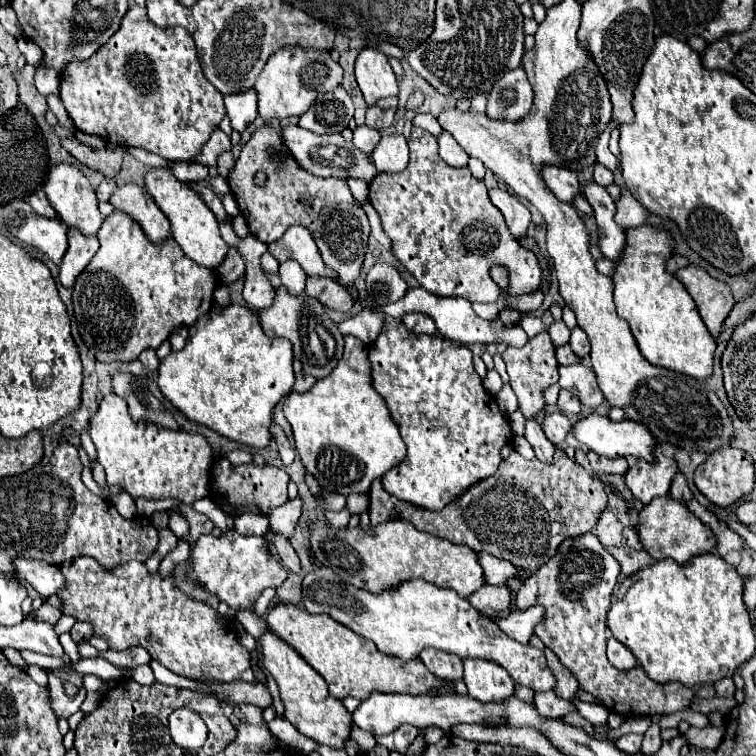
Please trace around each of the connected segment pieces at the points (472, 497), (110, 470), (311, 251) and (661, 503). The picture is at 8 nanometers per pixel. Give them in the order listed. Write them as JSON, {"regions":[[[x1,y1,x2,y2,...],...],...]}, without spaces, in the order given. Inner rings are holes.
{"regions":[[[557,447,553,465,539,463,539,459,527,461,513,451,507,459,503,459,493,477,471,485,441,511,411,507,411,503,403,503,389,495,383,489,381,479,375,479,369,489,367,511,371,527,383,521,409,521,419,531,431,533,439,539,463,543,477,553,507,559,529,577,555,555,557,547,567,537,591,531,605,505,607,495,603,491,603,483,597,477,591,477]],[[111,393,105,395,99,403,99,411,91,417,89,435,97,447,97,461,105,467,107,483,111,487,121,487,133,499,143,497,149,501,155,499,177,499,181,505,193,505,195,501,207,497,209,493,209,479,207,471,211,467,213,451,201,435,191,435,187,431,167,431,163,427,135,423,127,411,127,403,123,397]],[[299,225,289,227,287,233,283,235,283,239,271,243,267,251,269,251,279,263,283,263,283,261,287,261,287,259,297,261,307,275,333,277,333,279,335,279,335,275,331,275,331,271,327,271,327,267,323,267,319,249,317,249,311,233,309,233,305,227,299,227]],[[655,497,647,507,643,507,637,531,645,551,649,551,655,559,675,559,679,565,687,563,691,557,711,553,717,547,717,537,711,531,711,527,701,523,687,509,687,505,671,497]]]}

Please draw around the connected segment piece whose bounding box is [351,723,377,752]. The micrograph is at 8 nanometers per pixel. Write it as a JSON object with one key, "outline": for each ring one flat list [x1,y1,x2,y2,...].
{"outline":[[353,723,353,729,351,729,351,739,366,752,369,752,377,745,375,737,371,733,359,729,355,723]]}

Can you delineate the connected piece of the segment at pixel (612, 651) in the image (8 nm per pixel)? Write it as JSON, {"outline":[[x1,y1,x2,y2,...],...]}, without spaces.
{"outline":[[609,637,607,639,607,659,613,663,613,667,617,667,619,671,629,671,633,667,637,667,637,659,633,657,633,653,619,643,617,639]]}

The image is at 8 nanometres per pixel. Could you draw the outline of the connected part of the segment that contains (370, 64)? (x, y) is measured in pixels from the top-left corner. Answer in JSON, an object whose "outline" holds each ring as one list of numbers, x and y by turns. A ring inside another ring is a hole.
{"outline":[[365,47,359,53,355,63,355,79,369,107,379,99,399,95,397,77,387,63,387,55,373,47]]}

